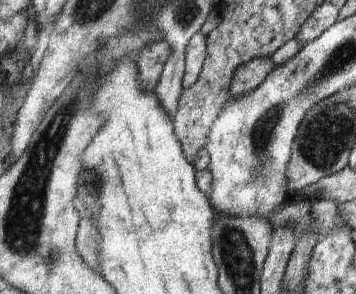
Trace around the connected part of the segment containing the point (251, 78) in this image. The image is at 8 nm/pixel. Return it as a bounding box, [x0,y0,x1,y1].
[229,57,273,98]

